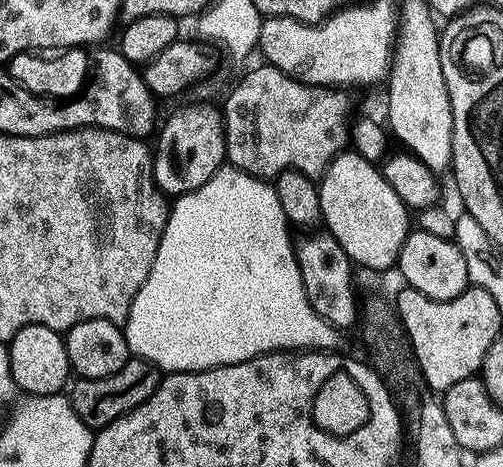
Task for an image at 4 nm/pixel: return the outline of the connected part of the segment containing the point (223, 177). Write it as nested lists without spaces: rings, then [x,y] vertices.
[[[221,167],[204,186],[177,196],[171,202],[154,263],[128,312],[129,350],[161,371],[177,373],[233,365],[273,351],[335,350],[337,330],[323,321],[306,299],[288,229],[290,222],[284,217],[275,188],[240,169]]]

